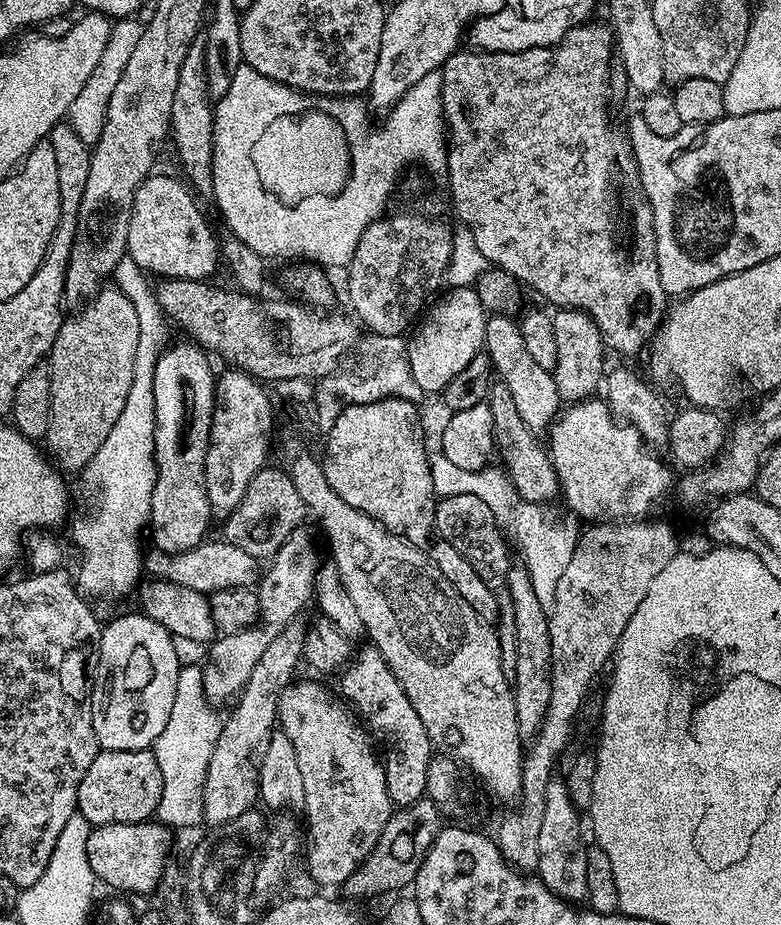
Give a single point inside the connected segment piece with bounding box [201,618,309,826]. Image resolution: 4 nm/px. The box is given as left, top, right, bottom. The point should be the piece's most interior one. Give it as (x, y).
(232, 783)

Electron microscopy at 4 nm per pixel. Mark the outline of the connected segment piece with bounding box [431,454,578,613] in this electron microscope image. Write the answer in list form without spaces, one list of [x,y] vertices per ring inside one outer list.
[[[439,454],[431,457],[432,477],[437,497],[453,496],[454,494],[474,494],[474,498],[482,498],[486,506],[490,506],[490,514],[494,514],[497,524],[506,533],[507,539],[520,551],[519,563],[523,564],[530,574],[530,586],[534,586],[534,594],[544,612],[554,610],[554,594],[558,590],[558,582],[566,571],[570,558],[574,558],[574,546],[578,535],[568,520],[563,520],[542,504],[526,502],[518,494],[507,471],[496,466],[478,470],[462,470],[450,462],[450,458]]]

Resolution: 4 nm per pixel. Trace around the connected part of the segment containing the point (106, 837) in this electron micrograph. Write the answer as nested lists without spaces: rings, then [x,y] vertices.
[[[155,819],[142,824],[98,824],[86,838],[86,858],[101,885],[117,888],[117,893],[153,892],[165,879],[164,867],[168,864],[168,851],[172,848],[173,833]]]

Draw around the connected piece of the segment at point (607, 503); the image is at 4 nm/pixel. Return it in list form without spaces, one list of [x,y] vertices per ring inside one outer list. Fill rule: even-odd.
[[[603,399],[579,400],[577,404],[568,404],[552,421],[546,437],[546,449],[558,474],[560,496],[568,503],[570,511],[588,520],[584,522],[627,522],[647,517],[652,504],[658,503],[671,488],[673,491],[674,476],[672,480],[671,470],[644,443],[640,431],[633,424],[616,417]]]

